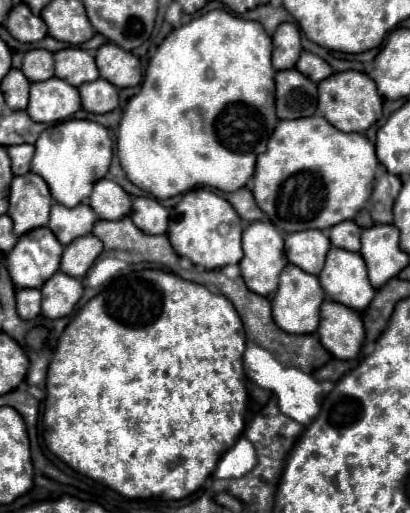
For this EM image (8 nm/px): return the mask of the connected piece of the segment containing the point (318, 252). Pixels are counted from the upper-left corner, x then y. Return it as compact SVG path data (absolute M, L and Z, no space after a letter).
M302 230L286 236L286 258L310 274L320 274L330 240L322 230Z

